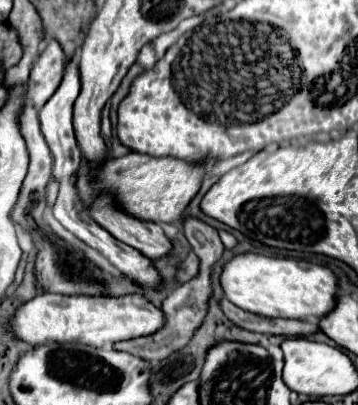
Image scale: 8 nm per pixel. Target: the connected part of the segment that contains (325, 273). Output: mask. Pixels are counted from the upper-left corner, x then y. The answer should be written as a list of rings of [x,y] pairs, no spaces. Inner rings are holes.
[[[240,254],[224,266],[220,282],[232,304],[270,318],[322,318],[334,308],[338,298],[338,278],[330,268],[292,258]]]

